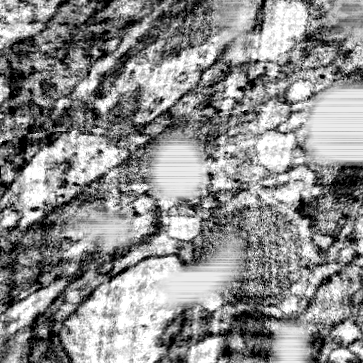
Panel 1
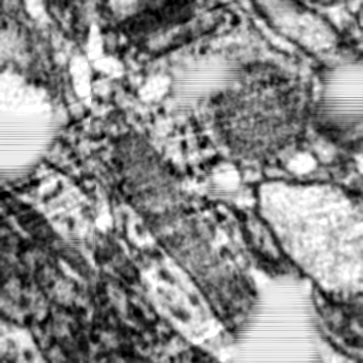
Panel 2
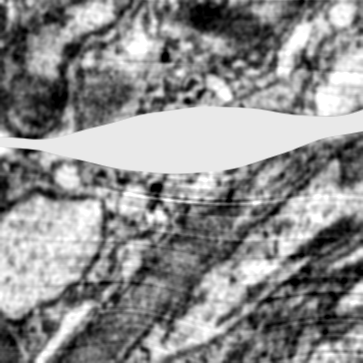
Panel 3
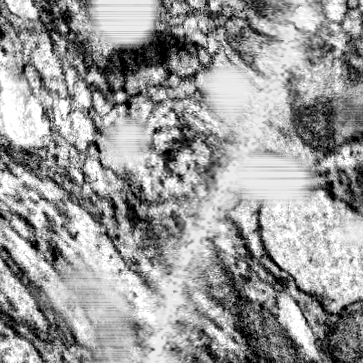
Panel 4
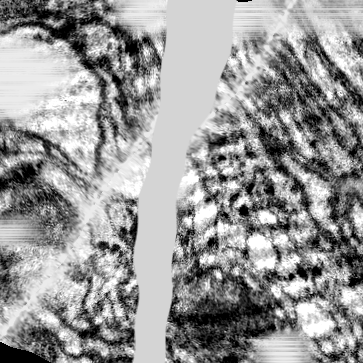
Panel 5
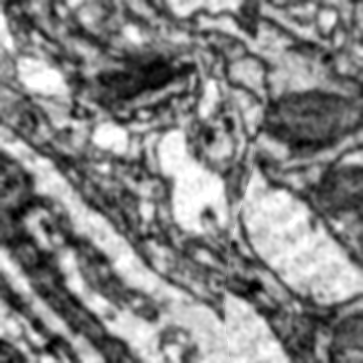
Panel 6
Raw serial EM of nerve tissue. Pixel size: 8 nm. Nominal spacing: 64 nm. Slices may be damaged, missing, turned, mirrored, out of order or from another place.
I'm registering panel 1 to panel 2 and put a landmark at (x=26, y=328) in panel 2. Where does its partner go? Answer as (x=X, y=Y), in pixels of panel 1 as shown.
(x=38, y=27)

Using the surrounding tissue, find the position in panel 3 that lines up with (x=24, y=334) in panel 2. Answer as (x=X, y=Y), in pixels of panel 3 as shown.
(x=326, y=334)

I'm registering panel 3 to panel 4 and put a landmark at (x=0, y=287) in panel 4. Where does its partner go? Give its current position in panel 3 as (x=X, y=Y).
(x=351, y=305)

